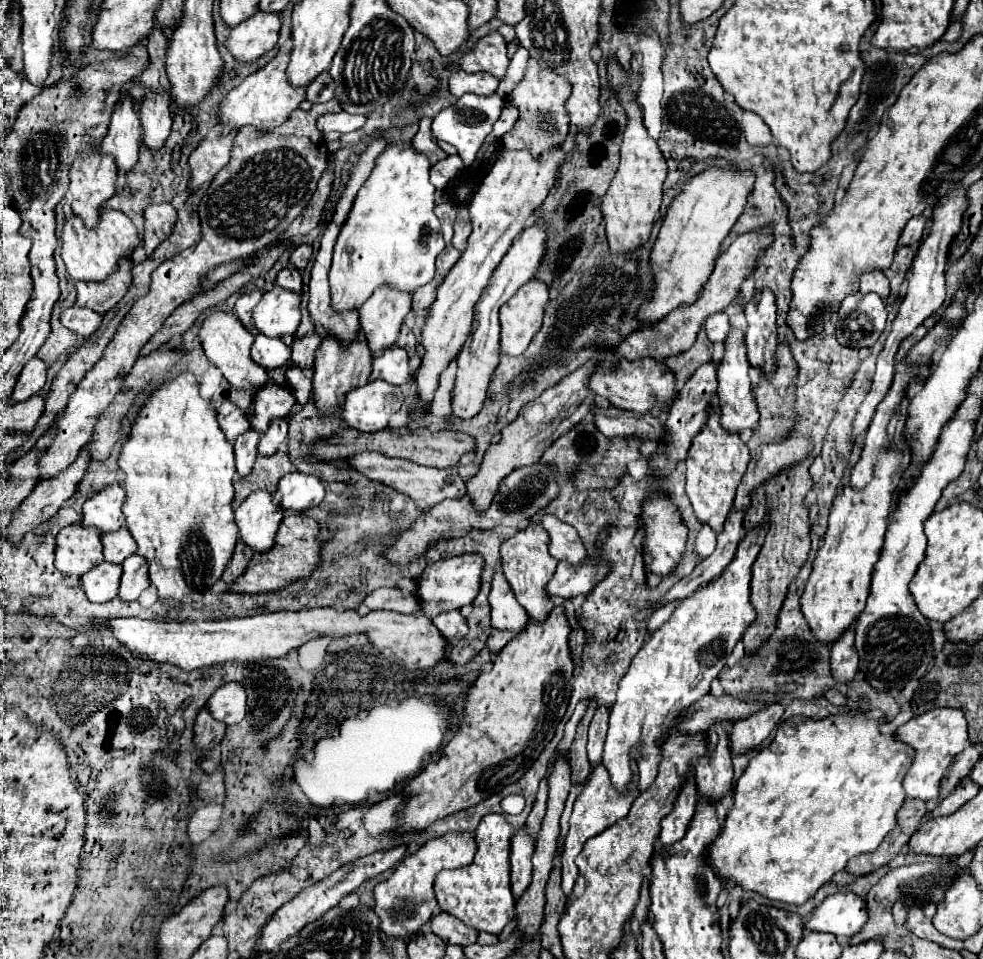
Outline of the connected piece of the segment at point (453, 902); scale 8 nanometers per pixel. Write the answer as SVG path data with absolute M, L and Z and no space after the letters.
M486 815L476 829L478 853L466 867L440 871L434 883L434 893L442 911L456 915L466 925L498 935L514 919L514 895L510 889L510 839L514 829L508 825L504 815Z

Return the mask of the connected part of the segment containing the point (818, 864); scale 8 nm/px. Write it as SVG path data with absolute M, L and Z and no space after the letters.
M852 711L836 713L836 715L830 715L830 717L824 717L824 719L810 719L810 717L784 719L778 725L778 731L776 731L776 737L772 739L772 743L768 747L764 747L762 751L758 751L750 759L750 765L746 767L746 771L738 779L736 791L734 791L734 807L726 817L726 827L718 835L718 841L714 841L710 845L708 861L714 867L714 871L718 873L718 877L722 877L724 881L734 879L742 889L756 891L762 897L768 897L768 899L774 899L774 901L782 901L782 903L790 903L790 905L802 905L822 885L830 883L834 873L842 871L852 857L858 857L858 855L864 855L864 853L872 853L882 843L882 839L892 829L896 829L896 825L898 825L898 809L906 801L906 791L902 789L902 779L906 777L906 773L908 773L908 769L910 769L910 765L914 761L914 751L910 749L910 745L898 741L896 733L882 733L880 731L882 723L886 723L886 721L888 721L886 717L872 719L872 717L866 717L864 713L856 713L854 715Z

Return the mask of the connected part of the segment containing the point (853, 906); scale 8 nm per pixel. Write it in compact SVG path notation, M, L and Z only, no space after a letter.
M846 891L826 897L824 903L820 903L812 911L812 917L804 923L804 927L810 931L834 933L844 943L848 937L860 933L866 921L868 921L866 899L852 891Z

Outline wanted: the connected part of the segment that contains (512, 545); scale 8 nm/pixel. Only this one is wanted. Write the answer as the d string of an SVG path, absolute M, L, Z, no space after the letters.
M530 523L524 531L518 531L510 539L506 539L500 549L502 573L506 575L510 587L514 589L518 603L522 607L526 607L530 617L536 621L544 621L552 609L552 603L548 603L548 599L546 599L544 587L546 587L548 579L552 577L558 561L554 557L550 557L548 543L550 543L550 537L548 537L546 529L542 529L542 525L538 525L538 523Z

